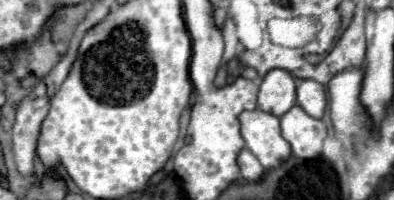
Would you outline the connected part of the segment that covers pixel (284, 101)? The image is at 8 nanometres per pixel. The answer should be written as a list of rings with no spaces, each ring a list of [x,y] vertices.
[[[272,69],[260,85],[258,107],[276,117],[282,117],[296,105],[296,79],[284,69]]]

